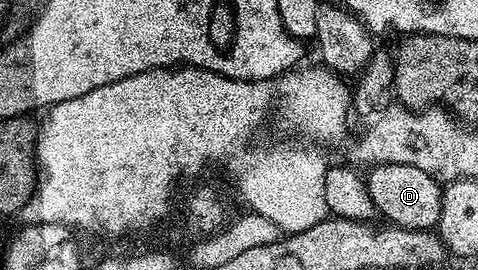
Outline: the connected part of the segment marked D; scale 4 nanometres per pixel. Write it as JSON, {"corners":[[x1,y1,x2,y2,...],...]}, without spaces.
{"corners":[[377,164,367,169,366,183,377,213,387,223,410,230,432,230,439,225,444,189,426,170,409,164]]}

